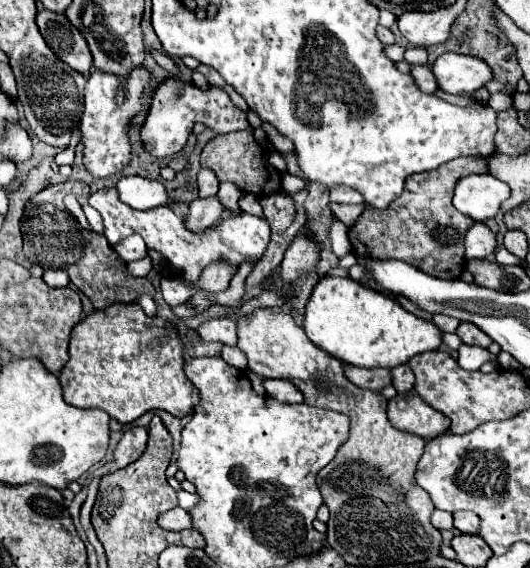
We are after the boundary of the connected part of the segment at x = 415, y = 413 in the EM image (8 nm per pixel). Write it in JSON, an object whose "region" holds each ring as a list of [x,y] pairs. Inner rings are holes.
{"region":[[[415,389],[393,397],[389,401],[387,415],[389,415],[389,421],[393,427],[419,435],[427,441],[449,431],[449,425],[451,425],[451,421],[443,413],[439,413],[431,405],[427,405],[417,395]]]}

